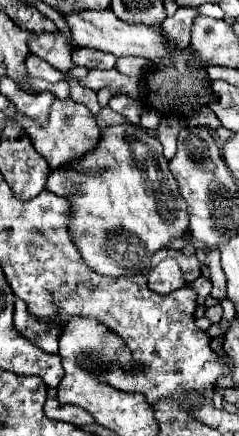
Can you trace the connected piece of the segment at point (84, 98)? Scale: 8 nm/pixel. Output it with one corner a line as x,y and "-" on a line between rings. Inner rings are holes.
70,80
70,98
78,104
84,104
86,108
90,108
90,112
94,112
94,104
96,104
96,114
100,112
100,104
96,100
96,92
94,90
88,90
88,88
82,88
78,84
78,80
-
90,104
90,106
88,106

